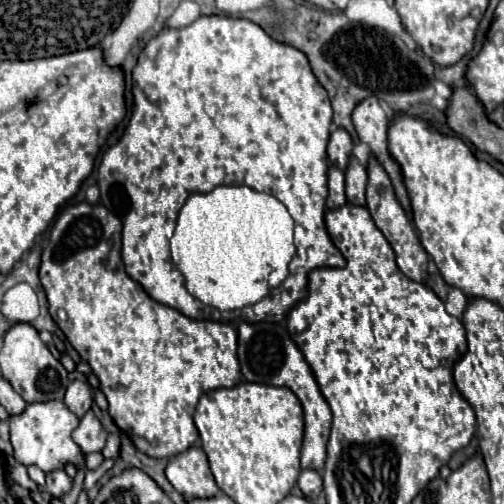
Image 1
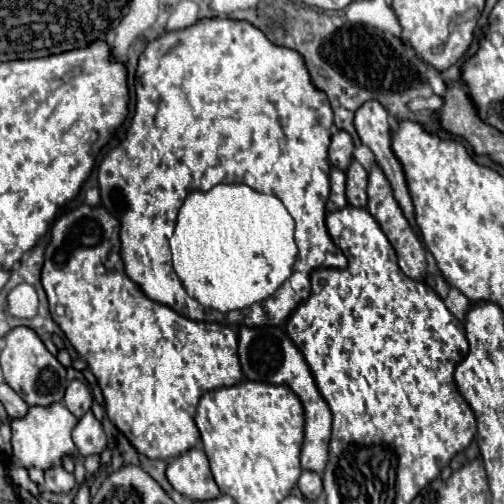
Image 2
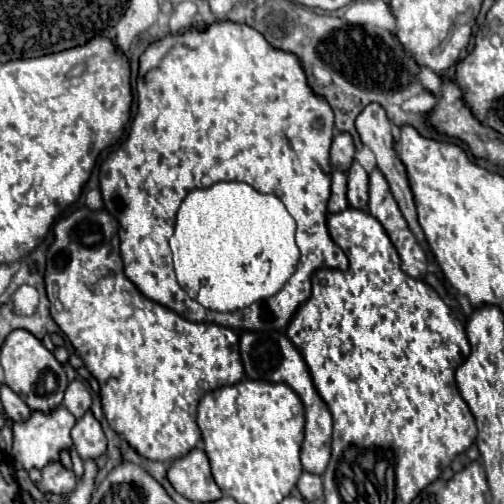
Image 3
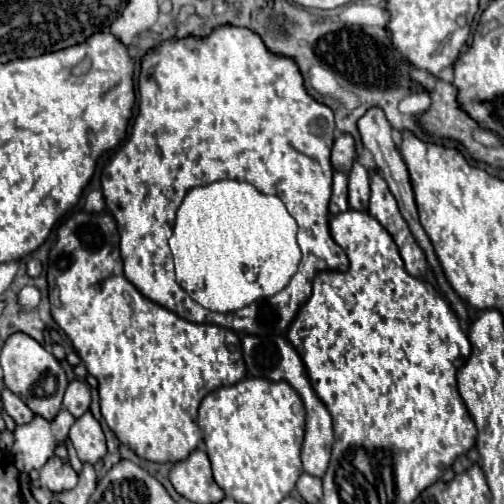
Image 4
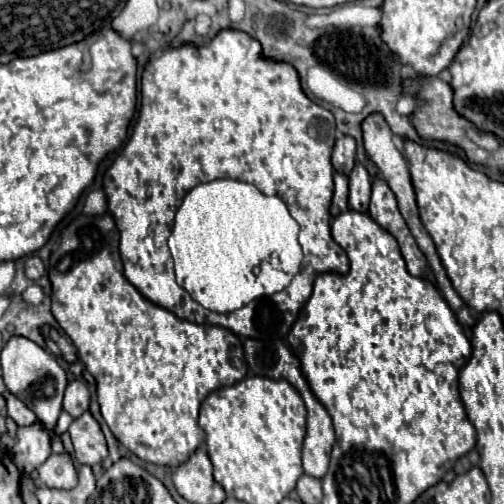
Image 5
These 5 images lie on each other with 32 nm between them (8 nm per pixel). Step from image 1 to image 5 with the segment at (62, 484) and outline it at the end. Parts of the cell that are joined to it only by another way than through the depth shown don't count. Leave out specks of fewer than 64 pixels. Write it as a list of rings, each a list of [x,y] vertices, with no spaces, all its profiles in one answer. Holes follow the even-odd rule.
[[[68,452],[52,454],[40,468],[38,468],[42,484],[60,490],[72,490],[78,484],[78,474]]]

